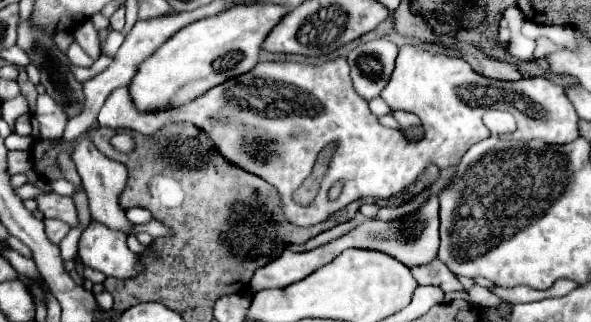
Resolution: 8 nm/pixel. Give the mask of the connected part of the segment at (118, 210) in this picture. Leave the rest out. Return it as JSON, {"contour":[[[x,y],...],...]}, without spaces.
{"contour":[[[84,138],[74,154],[72,154],[72,160],[76,164],[76,170],[82,178],[82,188],[88,196],[88,204],[90,204],[90,212],[92,212],[92,220],[108,226],[110,230],[116,230],[116,232],[122,232],[122,234],[132,234],[132,228],[134,224],[126,218],[126,212],[124,208],[120,206],[118,198],[126,186],[126,180],[128,180],[128,170],[124,164],[120,162],[112,162],[108,160],[104,154],[100,154],[100,150],[96,150],[96,146],[92,146],[92,142],[88,138]]]}

